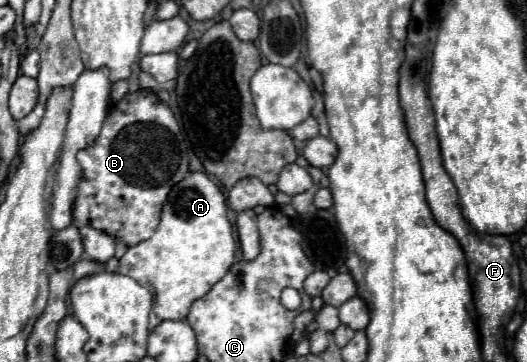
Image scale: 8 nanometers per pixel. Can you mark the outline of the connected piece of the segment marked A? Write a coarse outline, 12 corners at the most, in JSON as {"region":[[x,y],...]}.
{"region":[[190,172],[120,274],[184,320],[234,262],[226,198]]}

